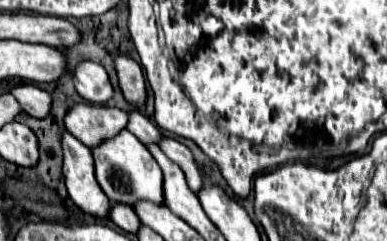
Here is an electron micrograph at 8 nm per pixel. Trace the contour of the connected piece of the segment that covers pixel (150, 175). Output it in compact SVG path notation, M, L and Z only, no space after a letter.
M122 129L118 135L104 139L96 147L90 147L90 151L94 157L96 179L110 201L132 205L138 199L148 199L154 203L162 203L162 171L154 157L146 151L138 137L130 135L130 131Z

